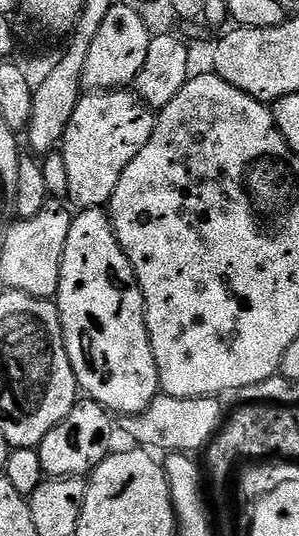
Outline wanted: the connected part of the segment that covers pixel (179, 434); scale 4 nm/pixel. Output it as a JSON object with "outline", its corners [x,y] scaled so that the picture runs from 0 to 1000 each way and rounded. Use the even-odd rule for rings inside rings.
{"outline":[[[883,711],[870,718],[809,722],[773,733],[736,733],[726,741],[555,741],[528,737],[488,759],[478,771],[415,774],[398,780],[395,793],[415,799],[428,815],[445,815],[458,832],[495,841],[538,838],[538,847],[625,845],[666,847],[692,838],[699,823],[722,813],[736,795],[749,791],[766,771],[793,757],[839,756],[846,752],[896,752],[913,746],[910,711]]]}

